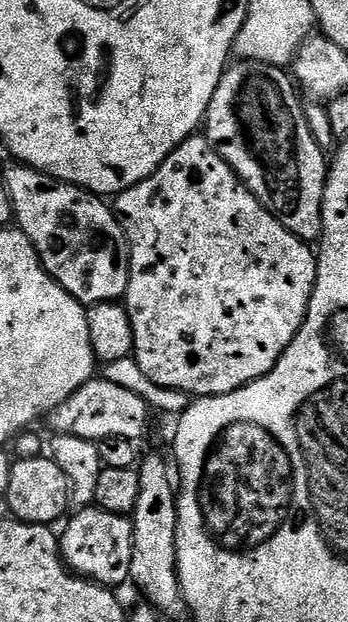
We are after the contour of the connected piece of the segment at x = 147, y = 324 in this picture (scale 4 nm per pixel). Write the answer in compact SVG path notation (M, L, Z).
M204 135L188 136L143 182L131 186L115 197L115 211L129 241L129 290L123 303L133 322L133 356L139 367L159 387L173 392L190 392L190 397L222 396L231 394L259 378L263 378L279 362L287 346L299 334L309 313L313 288L317 285L317 257L306 241L287 231L276 215L263 203L262 197L252 192L229 162L217 153Z

